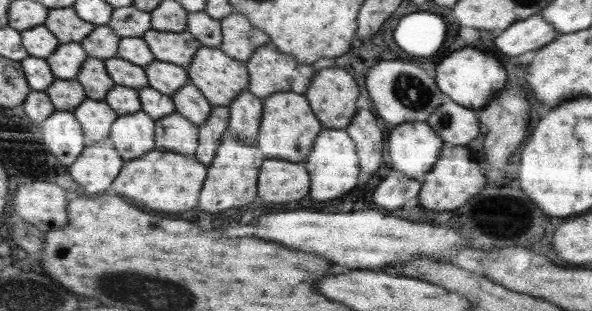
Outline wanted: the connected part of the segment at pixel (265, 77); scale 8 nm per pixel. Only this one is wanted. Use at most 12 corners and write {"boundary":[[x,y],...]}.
{"boundary":[[276,45],[247,61],[252,87],[263,99],[276,91],[306,93],[314,77]]}

